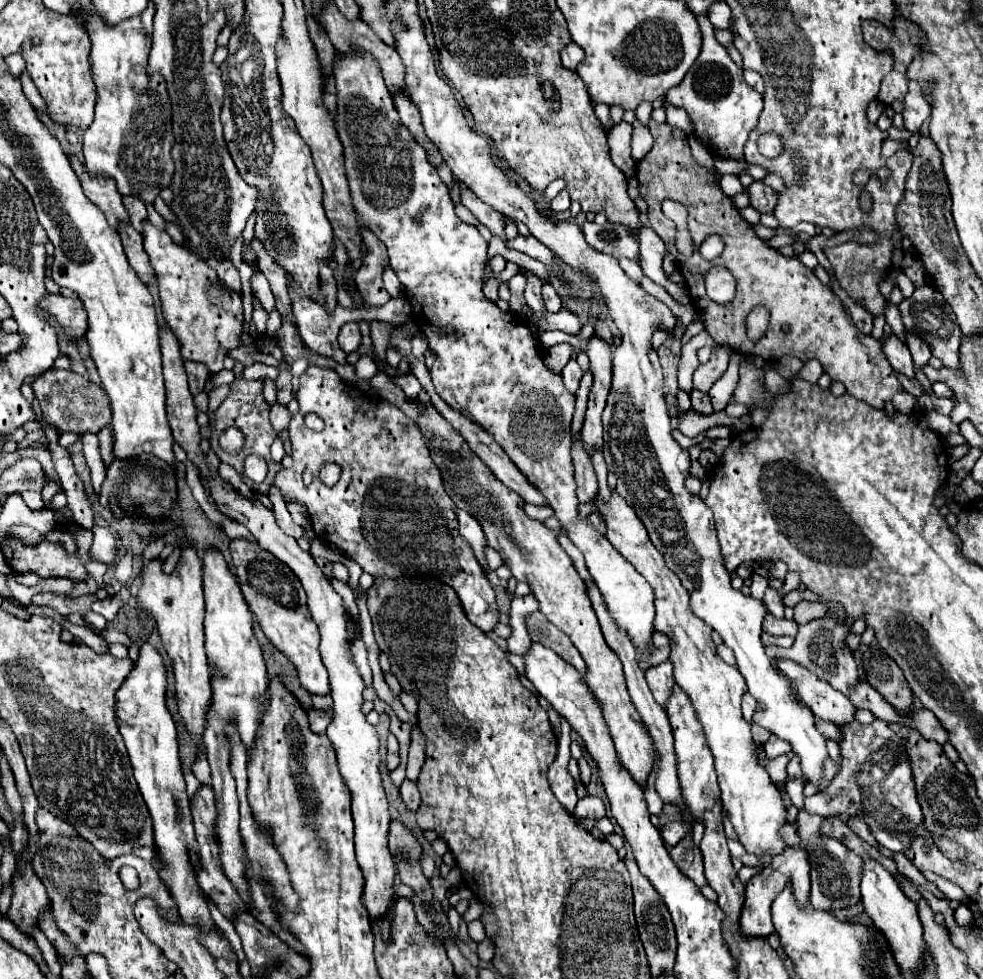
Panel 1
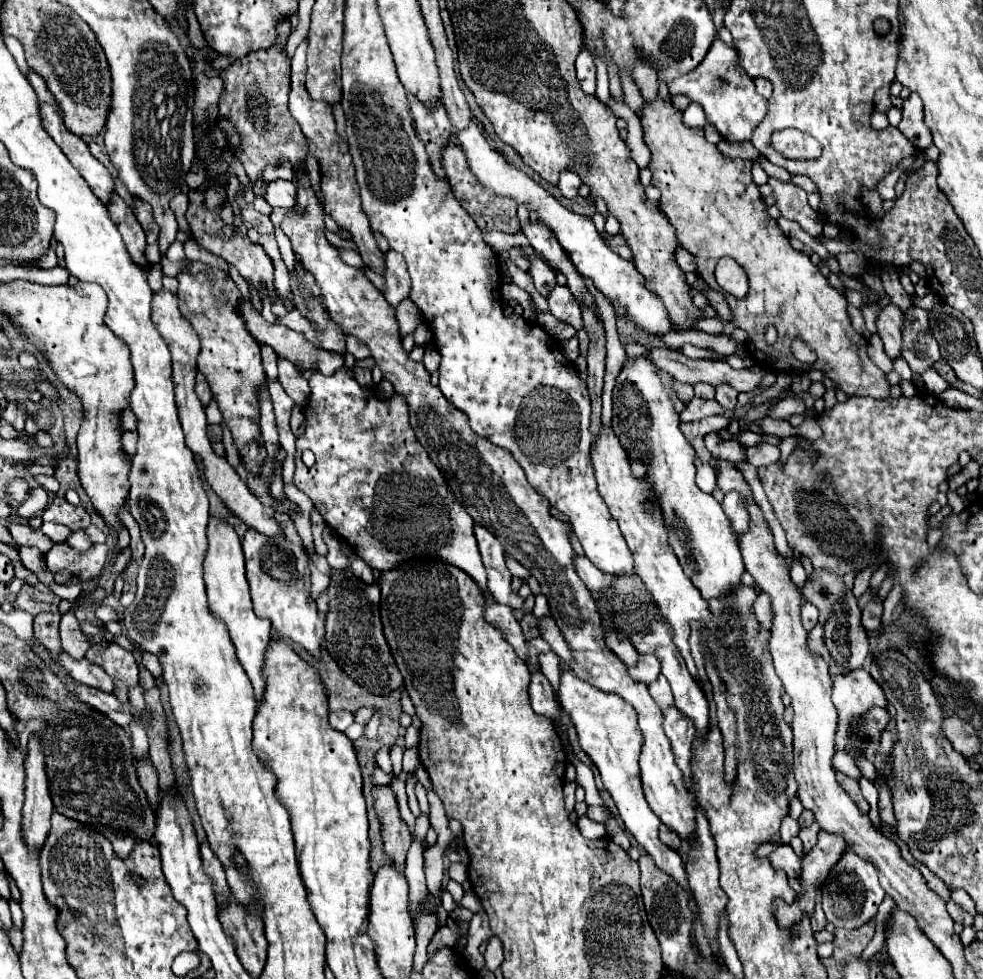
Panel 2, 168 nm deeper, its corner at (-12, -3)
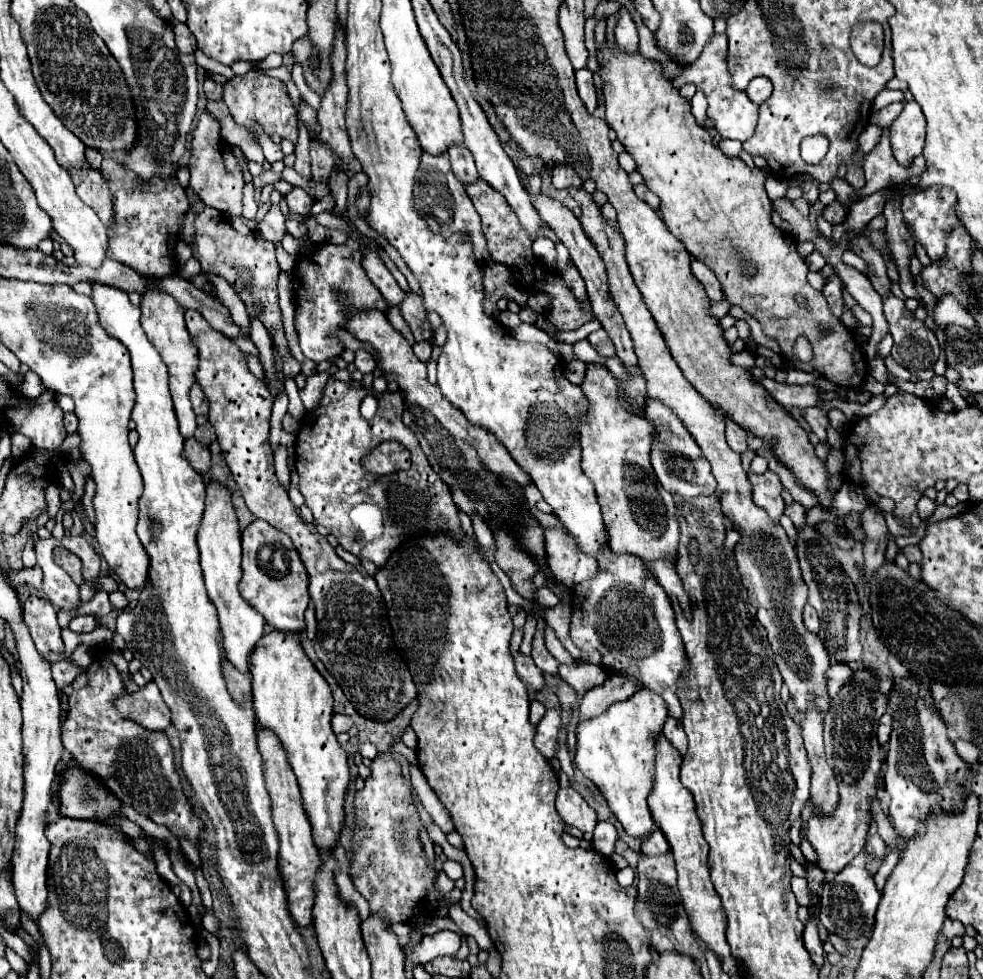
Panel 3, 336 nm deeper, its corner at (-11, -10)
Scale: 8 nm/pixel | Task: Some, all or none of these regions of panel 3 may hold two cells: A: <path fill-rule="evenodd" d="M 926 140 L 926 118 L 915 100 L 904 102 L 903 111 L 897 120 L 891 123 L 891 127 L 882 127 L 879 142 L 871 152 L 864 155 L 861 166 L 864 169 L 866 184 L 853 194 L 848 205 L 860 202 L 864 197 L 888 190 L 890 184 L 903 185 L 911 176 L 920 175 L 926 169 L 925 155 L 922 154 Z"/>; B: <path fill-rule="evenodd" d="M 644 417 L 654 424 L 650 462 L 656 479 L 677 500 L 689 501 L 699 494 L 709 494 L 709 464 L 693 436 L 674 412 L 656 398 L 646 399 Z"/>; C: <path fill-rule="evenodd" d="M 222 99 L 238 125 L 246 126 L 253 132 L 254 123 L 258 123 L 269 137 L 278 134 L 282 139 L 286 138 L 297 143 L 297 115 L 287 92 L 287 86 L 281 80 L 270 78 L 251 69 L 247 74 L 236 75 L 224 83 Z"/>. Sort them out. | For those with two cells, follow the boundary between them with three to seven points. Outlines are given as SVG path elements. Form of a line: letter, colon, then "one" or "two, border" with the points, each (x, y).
A: two, border (889, 127), (889, 143), (892, 156), (899, 164), (908, 168), (911, 162), (921, 154)
B: one
C: one

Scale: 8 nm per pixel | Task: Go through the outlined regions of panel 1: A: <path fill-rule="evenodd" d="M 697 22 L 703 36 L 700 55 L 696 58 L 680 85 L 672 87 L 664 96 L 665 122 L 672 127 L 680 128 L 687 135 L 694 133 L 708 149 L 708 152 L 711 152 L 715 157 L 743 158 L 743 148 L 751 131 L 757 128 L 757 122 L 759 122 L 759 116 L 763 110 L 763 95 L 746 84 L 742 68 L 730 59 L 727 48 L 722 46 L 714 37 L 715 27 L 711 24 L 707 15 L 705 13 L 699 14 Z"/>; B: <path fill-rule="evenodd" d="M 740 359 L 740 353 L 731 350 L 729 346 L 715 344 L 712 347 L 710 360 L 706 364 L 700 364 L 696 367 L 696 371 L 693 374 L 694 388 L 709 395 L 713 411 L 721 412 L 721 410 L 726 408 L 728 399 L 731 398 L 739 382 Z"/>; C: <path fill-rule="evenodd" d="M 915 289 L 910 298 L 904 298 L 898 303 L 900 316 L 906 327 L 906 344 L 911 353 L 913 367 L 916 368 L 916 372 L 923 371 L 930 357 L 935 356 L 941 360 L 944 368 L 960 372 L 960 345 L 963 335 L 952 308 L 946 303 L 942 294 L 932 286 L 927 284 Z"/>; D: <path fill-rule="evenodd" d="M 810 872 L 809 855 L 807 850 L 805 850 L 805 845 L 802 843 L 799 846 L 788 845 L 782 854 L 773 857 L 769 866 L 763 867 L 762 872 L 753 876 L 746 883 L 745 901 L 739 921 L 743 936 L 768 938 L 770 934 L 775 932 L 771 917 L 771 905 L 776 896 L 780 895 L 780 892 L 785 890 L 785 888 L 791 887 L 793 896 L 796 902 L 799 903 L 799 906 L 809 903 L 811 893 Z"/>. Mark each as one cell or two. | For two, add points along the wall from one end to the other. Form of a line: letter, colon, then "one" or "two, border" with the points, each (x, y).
A: two, border (665, 102), (667, 101), (681, 107), (685, 111), (691, 121), (693, 132)
B: two, border (733, 351), (728, 357), (727, 368), (707, 393)
C: two, border (906, 329), (918, 336), (928, 346), (932, 355)
D: one

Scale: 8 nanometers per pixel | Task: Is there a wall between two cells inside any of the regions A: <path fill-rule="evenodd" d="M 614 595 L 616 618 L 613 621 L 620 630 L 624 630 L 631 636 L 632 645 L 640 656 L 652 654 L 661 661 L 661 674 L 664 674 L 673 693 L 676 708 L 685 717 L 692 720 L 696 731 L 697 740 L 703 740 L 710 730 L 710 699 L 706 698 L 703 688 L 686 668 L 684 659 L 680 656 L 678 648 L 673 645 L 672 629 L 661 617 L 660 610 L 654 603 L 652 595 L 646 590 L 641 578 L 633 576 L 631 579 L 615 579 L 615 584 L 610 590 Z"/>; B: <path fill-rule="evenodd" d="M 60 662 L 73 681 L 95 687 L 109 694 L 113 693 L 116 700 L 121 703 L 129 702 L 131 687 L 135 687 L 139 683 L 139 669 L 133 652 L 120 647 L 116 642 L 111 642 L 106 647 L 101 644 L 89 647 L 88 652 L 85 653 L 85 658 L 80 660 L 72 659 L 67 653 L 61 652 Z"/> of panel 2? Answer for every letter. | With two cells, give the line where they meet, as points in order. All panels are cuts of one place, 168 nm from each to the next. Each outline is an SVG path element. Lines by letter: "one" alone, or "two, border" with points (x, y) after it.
A: one
B: two, border (85, 658), (97, 664), (112, 680), (113, 692)

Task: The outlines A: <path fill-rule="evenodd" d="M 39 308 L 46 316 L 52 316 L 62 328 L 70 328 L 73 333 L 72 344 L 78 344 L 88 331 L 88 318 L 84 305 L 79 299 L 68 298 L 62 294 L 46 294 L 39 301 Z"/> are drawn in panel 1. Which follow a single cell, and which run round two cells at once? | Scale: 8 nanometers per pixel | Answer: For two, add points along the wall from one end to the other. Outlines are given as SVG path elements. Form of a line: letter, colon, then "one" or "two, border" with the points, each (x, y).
A: one

